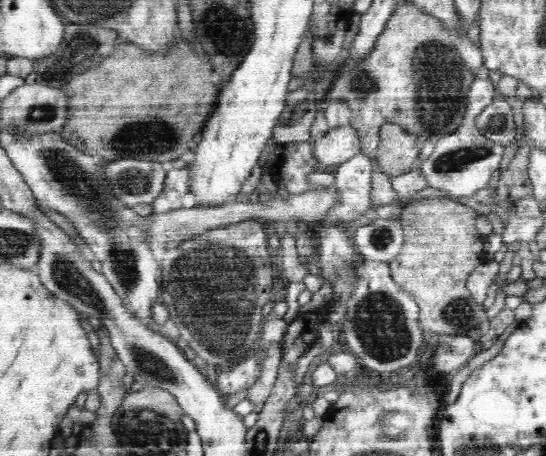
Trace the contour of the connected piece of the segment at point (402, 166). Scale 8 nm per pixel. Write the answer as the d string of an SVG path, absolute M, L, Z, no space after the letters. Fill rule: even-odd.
M385 124L380 129L379 138L376 158L382 172L393 177L414 169L421 152L416 136L398 125Z

